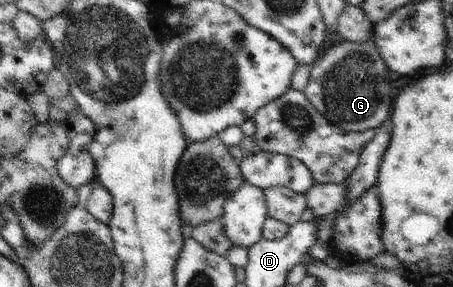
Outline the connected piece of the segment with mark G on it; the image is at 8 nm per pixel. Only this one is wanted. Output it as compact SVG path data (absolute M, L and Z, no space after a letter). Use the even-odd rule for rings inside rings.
M373 34L364 42L335 42L324 47L321 56L315 60L303 93L330 124L343 131L361 133L378 129L391 116L392 92L387 79L388 69Z

